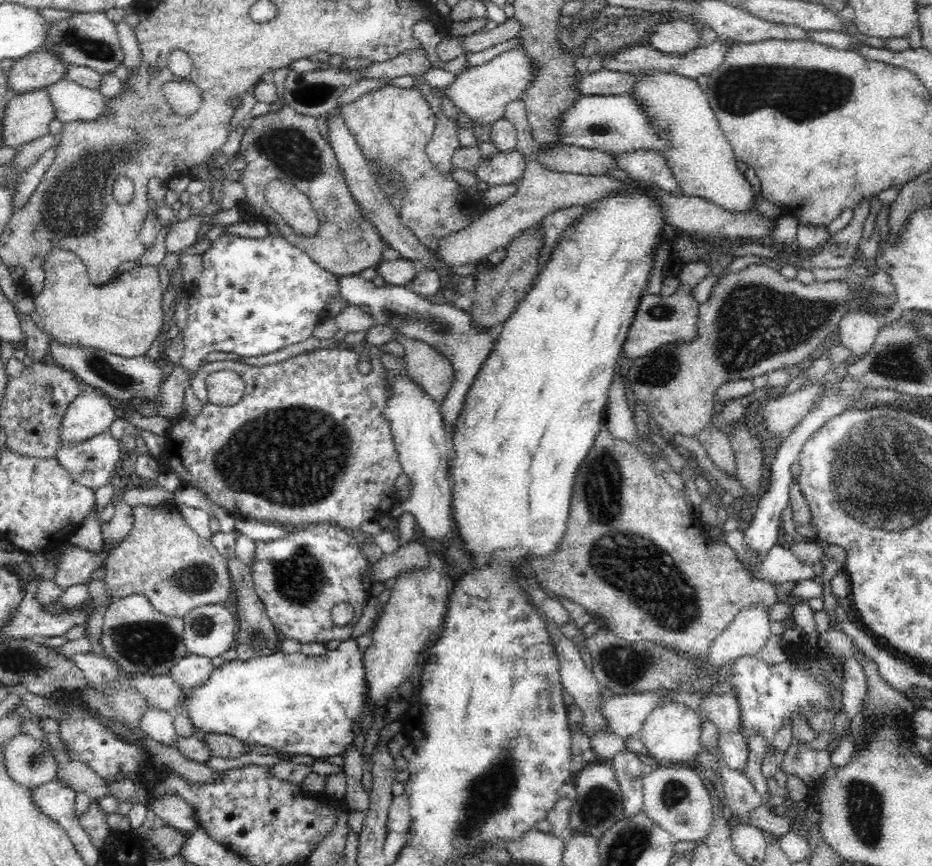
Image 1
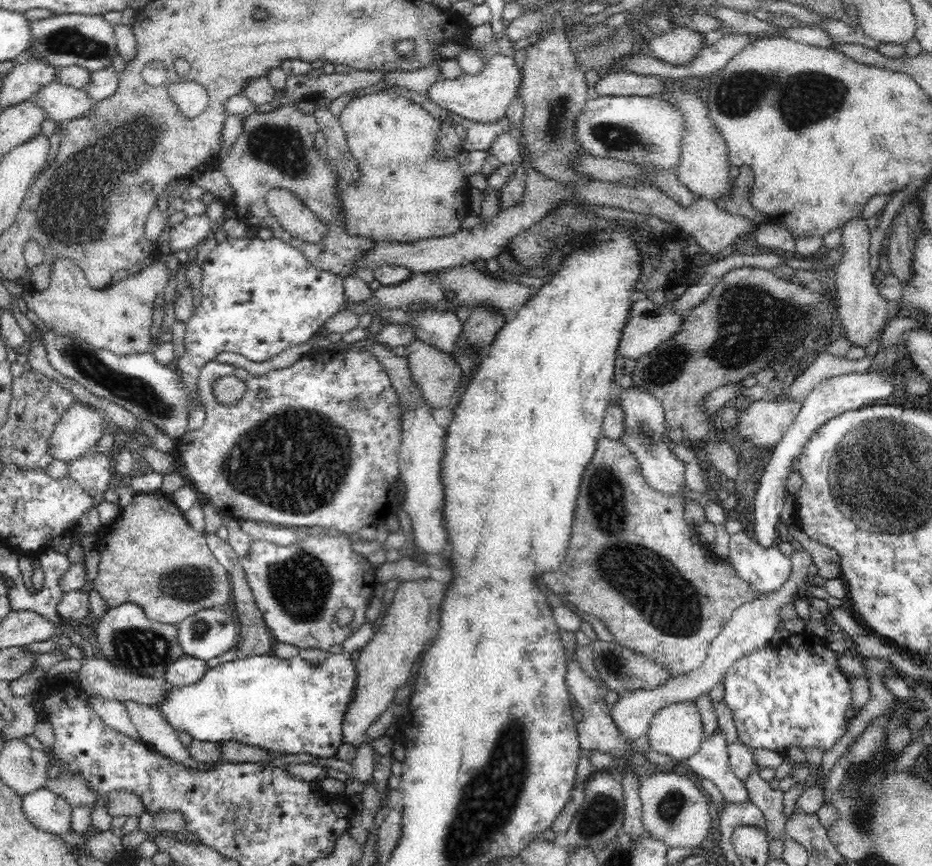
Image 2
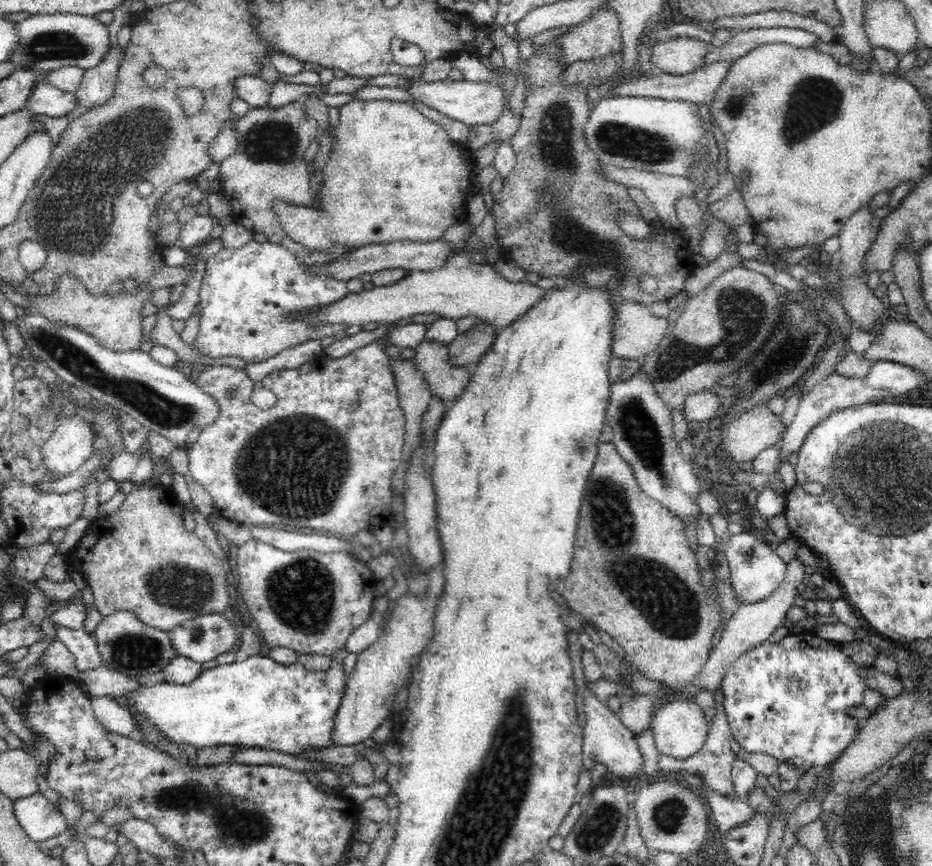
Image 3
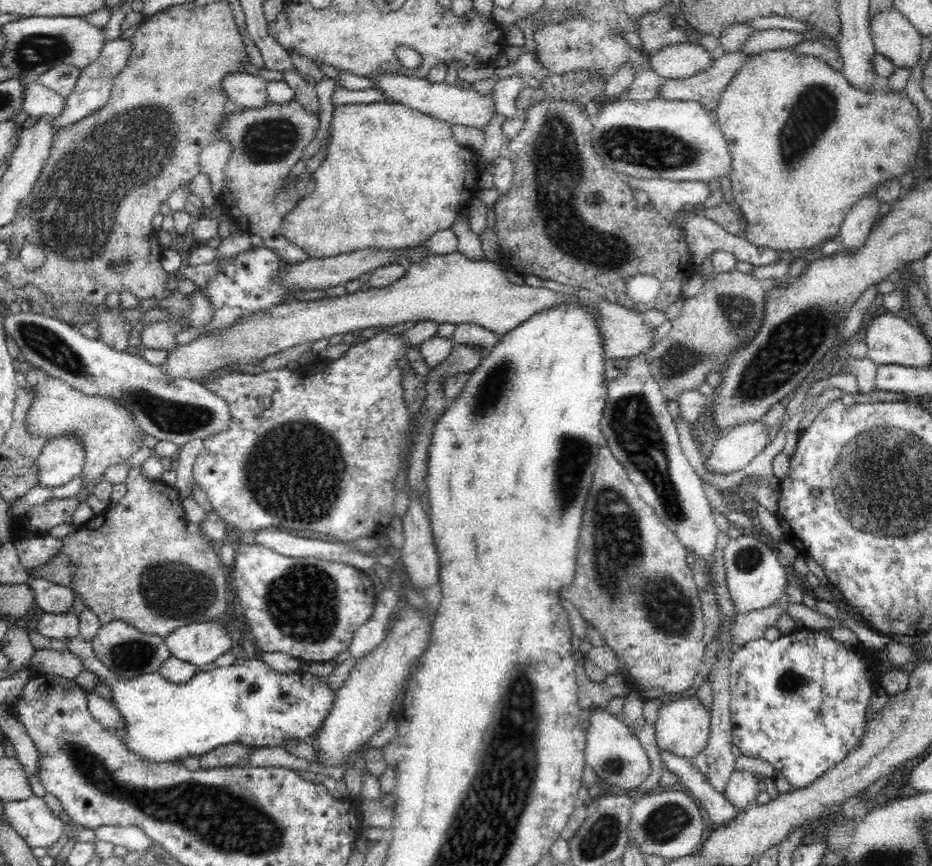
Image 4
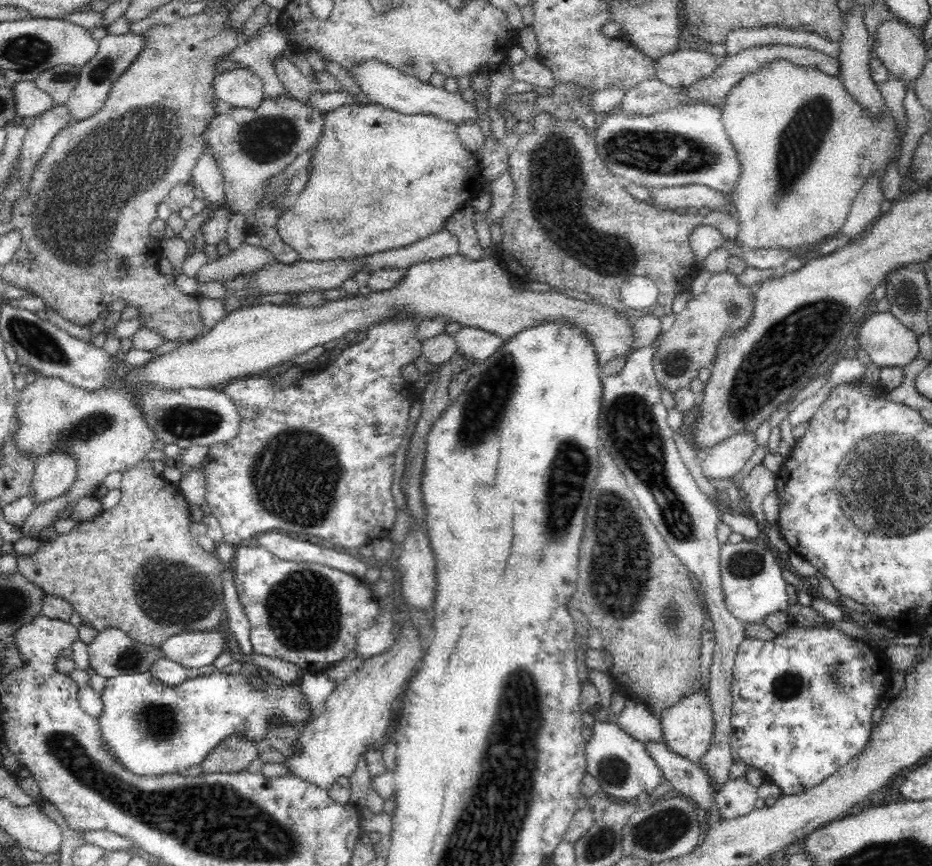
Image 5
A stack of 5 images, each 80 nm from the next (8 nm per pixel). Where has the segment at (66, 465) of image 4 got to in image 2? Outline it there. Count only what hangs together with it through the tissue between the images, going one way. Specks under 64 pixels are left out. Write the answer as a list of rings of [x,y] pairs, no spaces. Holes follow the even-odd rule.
[[[74,404],[54,429],[48,440],[50,460],[59,460],[67,466],[90,454],[104,436],[110,424],[103,414],[82,404]]]

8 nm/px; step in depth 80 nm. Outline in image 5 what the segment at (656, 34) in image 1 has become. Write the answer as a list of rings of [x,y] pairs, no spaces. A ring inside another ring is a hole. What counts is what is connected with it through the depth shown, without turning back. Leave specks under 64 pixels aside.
[[[682,48],[655,61],[657,79],[672,87],[693,85],[700,79],[712,78],[718,67],[715,56],[709,51],[694,51]]]

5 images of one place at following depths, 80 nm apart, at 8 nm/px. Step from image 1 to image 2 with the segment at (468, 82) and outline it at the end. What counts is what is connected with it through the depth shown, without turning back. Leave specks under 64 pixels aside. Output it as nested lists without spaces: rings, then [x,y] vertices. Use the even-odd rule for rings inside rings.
[[[493,49],[484,70],[476,76],[461,75],[458,79],[438,79],[426,90],[426,97],[446,112],[474,122],[496,122],[506,116],[508,104],[519,95],[520,74],[514,59]]]

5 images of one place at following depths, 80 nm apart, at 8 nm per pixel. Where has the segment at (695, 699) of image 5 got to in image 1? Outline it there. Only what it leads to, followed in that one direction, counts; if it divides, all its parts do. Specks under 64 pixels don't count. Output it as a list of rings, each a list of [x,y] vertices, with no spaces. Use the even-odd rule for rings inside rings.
[[[668,700],[647,716],[639,737],[650,751],[651,761],[658,765],[668,765],[670,761],[683,764],[693,760],[704,748],[701,742],[701,722],[699,711],[694,711],[683,703]]]

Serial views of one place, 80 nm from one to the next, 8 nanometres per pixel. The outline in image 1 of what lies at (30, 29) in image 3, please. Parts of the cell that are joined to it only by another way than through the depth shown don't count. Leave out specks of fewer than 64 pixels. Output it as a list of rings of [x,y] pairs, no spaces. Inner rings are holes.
[[[72,13],[72,15],[49,22],[46,26],[46,36],[39,48],[54,53],[66,66],[86,66],[100,74],[113,72],[123,64],[122,49],[118,43],[116,25],[106,17],[106,13]]]

